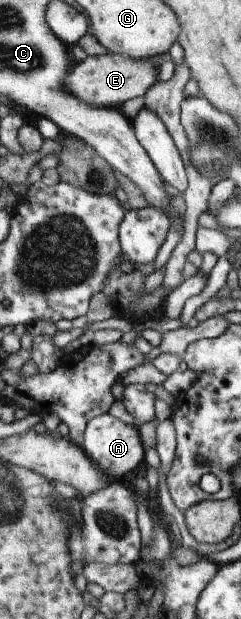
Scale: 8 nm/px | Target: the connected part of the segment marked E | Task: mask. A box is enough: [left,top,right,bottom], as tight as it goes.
[65,53,161,109]

